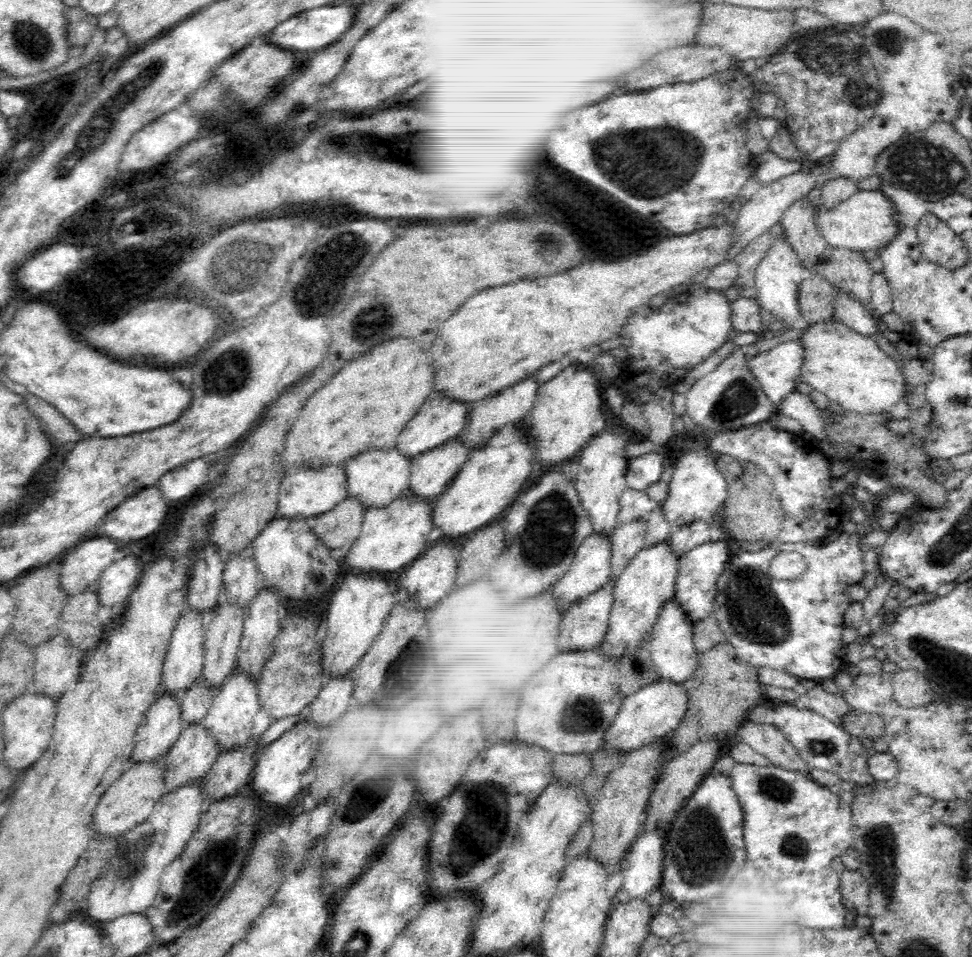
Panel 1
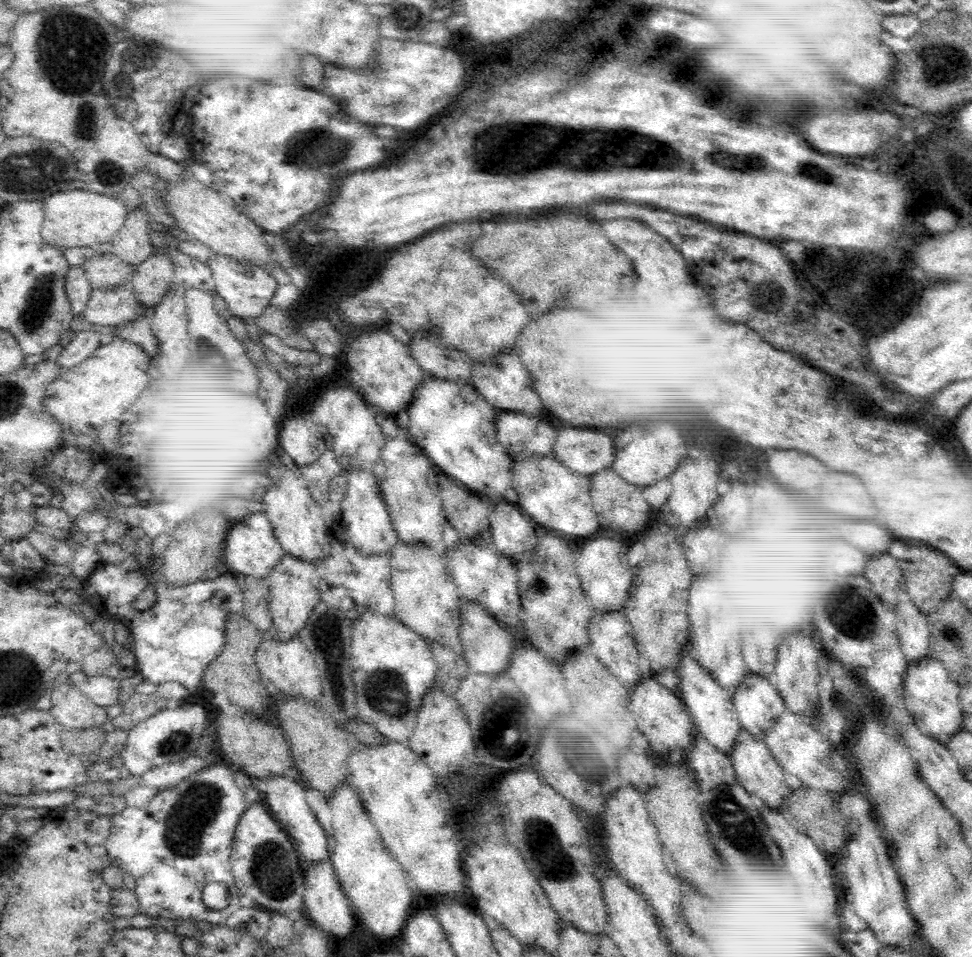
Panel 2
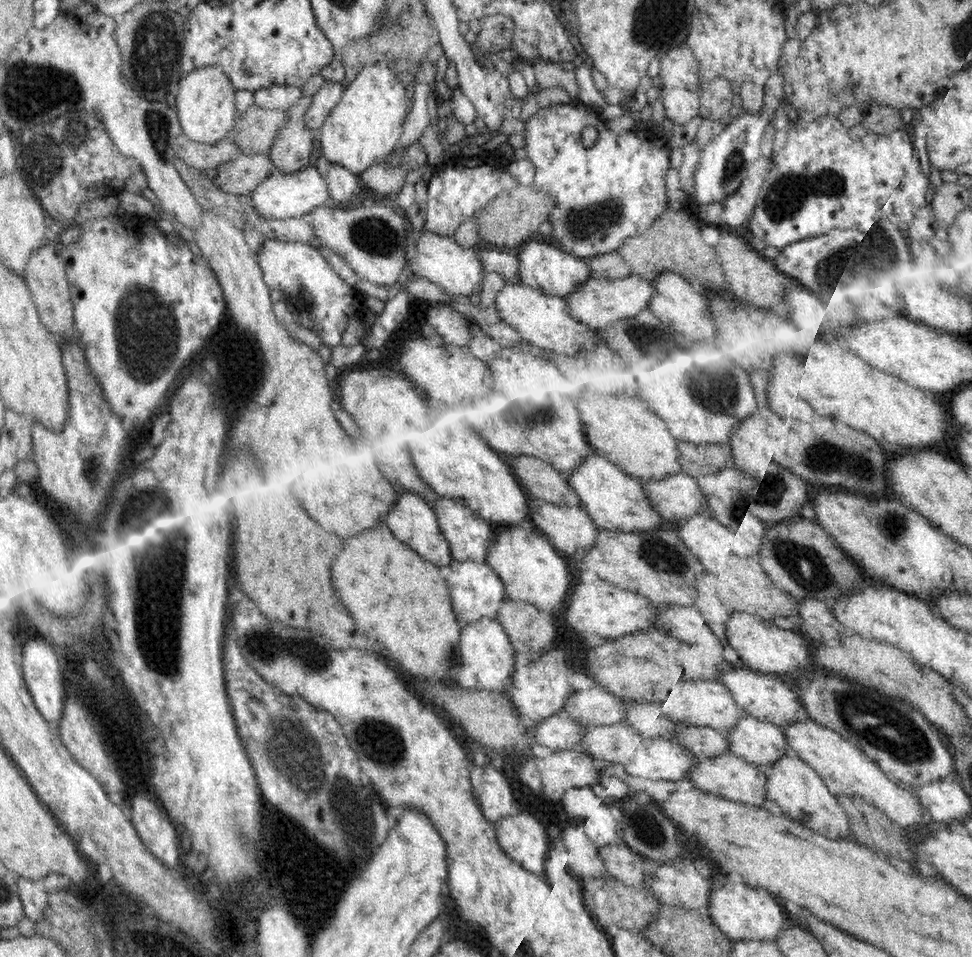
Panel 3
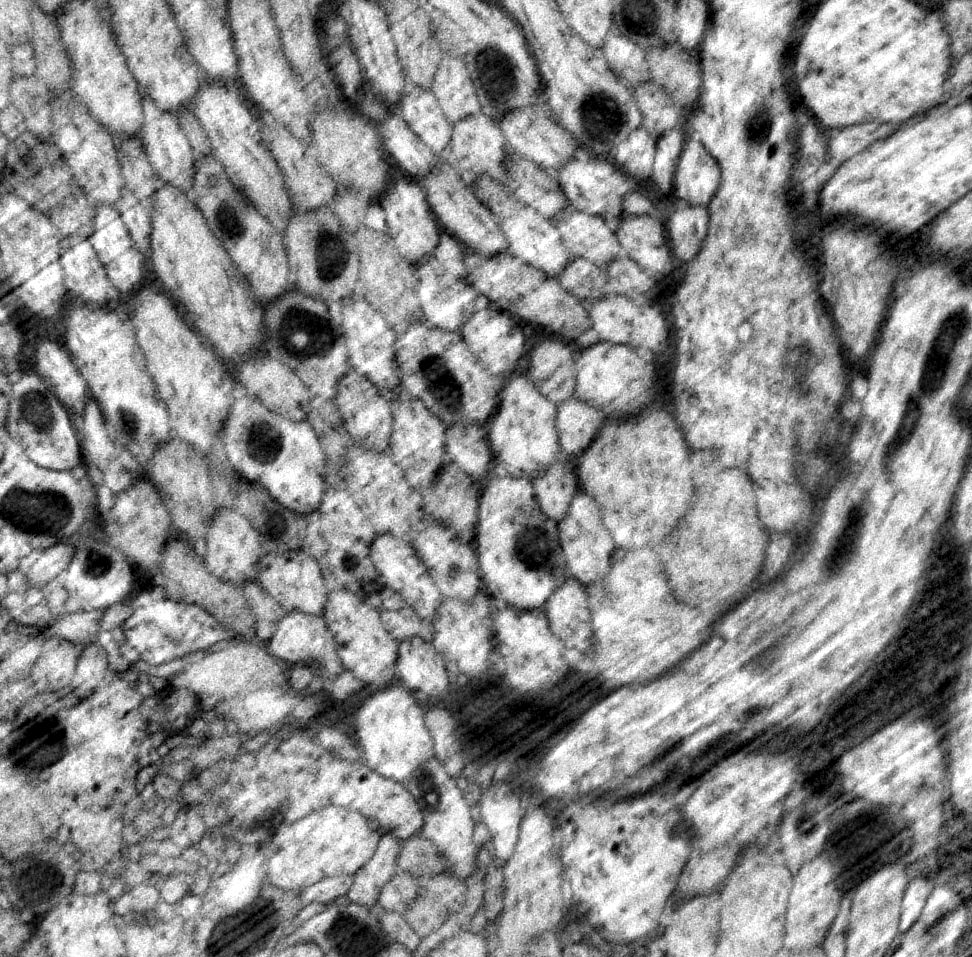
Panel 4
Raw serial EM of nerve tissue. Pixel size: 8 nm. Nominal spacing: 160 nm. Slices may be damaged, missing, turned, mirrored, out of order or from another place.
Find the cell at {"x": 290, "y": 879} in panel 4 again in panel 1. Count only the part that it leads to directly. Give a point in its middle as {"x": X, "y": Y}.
{"x": 854, "y": 370}

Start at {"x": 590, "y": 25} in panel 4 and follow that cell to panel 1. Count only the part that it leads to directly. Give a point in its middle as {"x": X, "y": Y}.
{"x": 28, "y": 721}

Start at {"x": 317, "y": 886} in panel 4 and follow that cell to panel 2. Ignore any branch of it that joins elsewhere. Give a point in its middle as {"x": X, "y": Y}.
{"x": 84, "y": 342}

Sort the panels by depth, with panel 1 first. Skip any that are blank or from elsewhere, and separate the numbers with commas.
1, 3, 2, 4

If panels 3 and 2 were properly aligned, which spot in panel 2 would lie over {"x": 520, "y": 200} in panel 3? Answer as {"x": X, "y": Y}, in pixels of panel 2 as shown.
{"x": 193, "y": 532}

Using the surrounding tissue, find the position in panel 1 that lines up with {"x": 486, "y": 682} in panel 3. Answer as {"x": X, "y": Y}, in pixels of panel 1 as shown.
{"x": 292, "y": 472}

